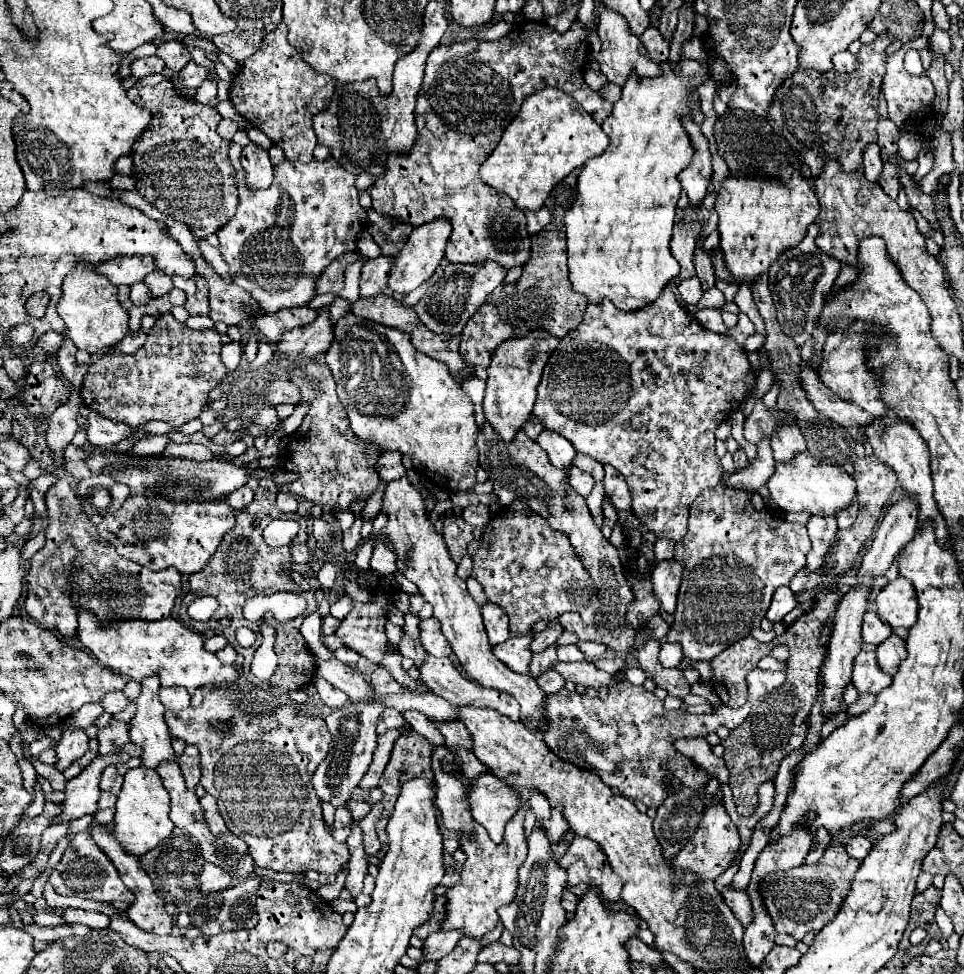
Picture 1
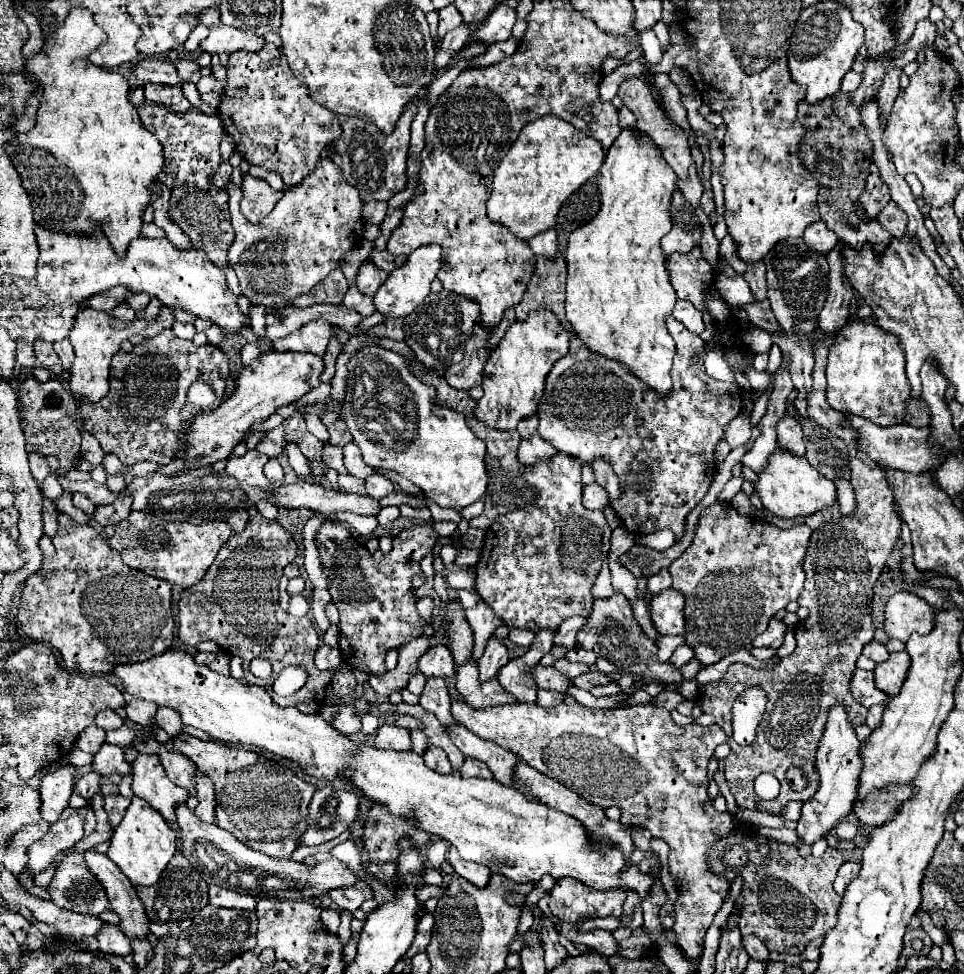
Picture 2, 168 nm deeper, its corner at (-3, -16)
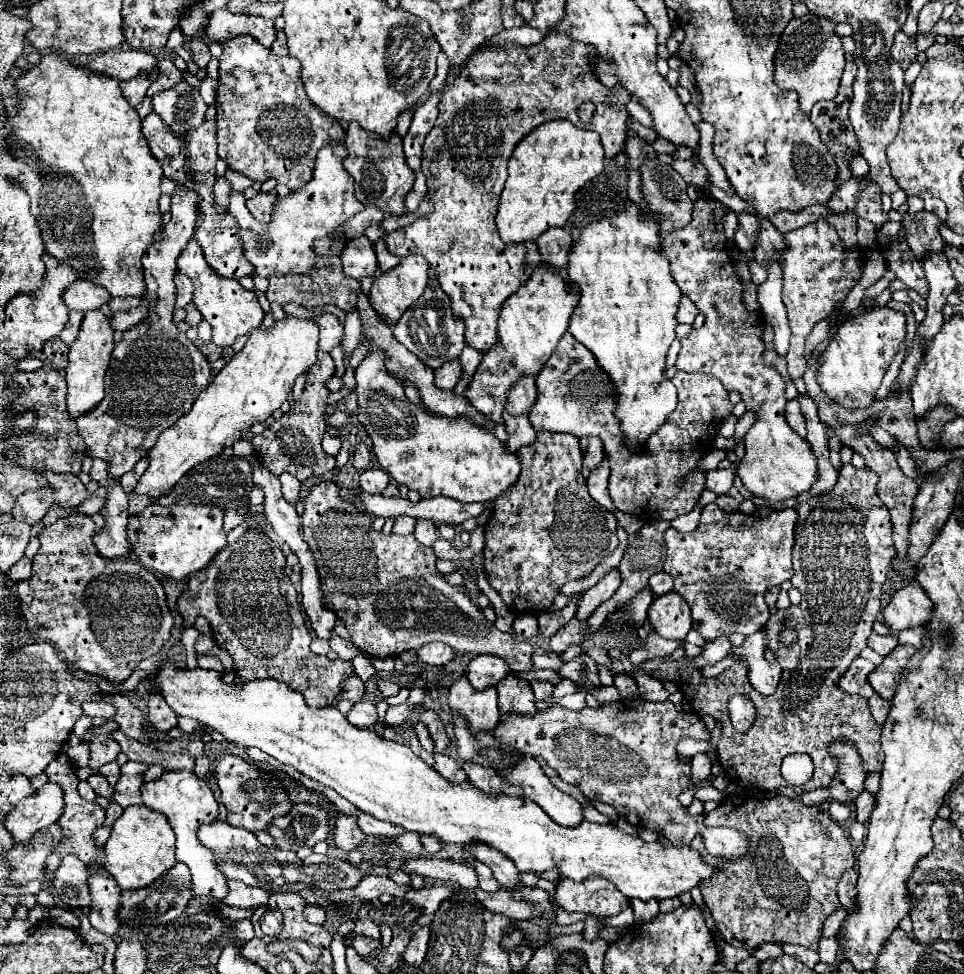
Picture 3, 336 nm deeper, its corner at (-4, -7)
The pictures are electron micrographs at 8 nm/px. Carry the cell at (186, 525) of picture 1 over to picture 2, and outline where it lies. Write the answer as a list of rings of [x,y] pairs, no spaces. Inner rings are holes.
[[[133,510],[119,526],[115,526],[115,536],[109,538],[109,544],[133,570],[167,580],[181,588],[189,588],[205,576],[207,568],[213,564],[217,552],[221,546],[225,546],[231,532],[233,530],[225,520],[211,520],[205,524],[165,522],[149,512]]]

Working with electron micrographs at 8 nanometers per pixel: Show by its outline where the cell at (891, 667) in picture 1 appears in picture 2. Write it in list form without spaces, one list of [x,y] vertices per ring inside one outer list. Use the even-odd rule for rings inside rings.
[[[905,650],[903,652],[891,652],[889,660],[877,664],[877,668],[875,668],[875,686],[891,698],[897,696],[903,682],[905,682],[909,666],[911,666],[911,658]]]

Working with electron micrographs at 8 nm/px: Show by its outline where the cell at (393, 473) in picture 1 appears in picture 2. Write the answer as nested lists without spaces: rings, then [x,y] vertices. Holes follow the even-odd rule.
[[[373,474],[373,476],[369,476],[365,480],[365,490],[367,490],[367,494],[371,498],[379,500],[379,498],[383,498],[383,496],[387,496],[387,494],[393,492],[393,484],[391,484],[389,478],[379,476],[379,474]]]

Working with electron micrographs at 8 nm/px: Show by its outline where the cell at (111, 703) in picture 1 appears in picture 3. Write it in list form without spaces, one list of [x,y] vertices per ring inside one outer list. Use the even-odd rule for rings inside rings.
[[[90,701],[90,703],[82,703],[82,711],[88,717],[102,717],[102,719],[112,719],[116,715],[116,707],[110,701]]]

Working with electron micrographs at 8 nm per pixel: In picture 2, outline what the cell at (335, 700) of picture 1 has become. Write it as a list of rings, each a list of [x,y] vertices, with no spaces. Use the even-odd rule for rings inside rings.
[[[343,704],[343,706],[339,708],[339,712],[335,714],[333,726],[335,726],[341,734],[345,734],[345,736],[357,734],[357,732],[361,730],[361,718],[359,718],[355,706],[353,706],[353,704]]]

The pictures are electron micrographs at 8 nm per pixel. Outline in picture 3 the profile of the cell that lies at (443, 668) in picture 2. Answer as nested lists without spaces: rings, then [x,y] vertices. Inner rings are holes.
[[[426,643],[426,645],[422,645],[418,649],[418,657],[426,665],[444,667],[444,665],[448,665],[456,657],[456,651],[452,647],[448,647],[446,643]]]

